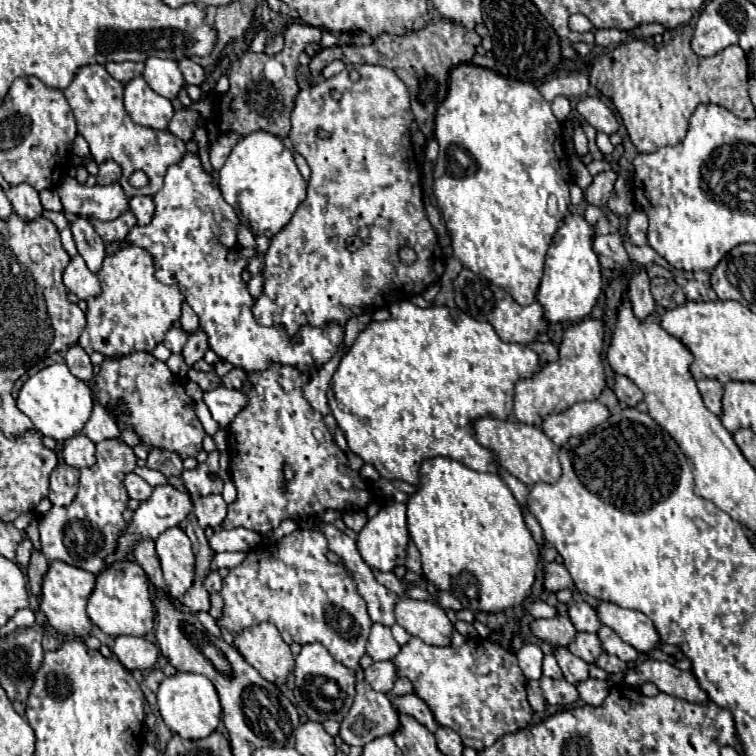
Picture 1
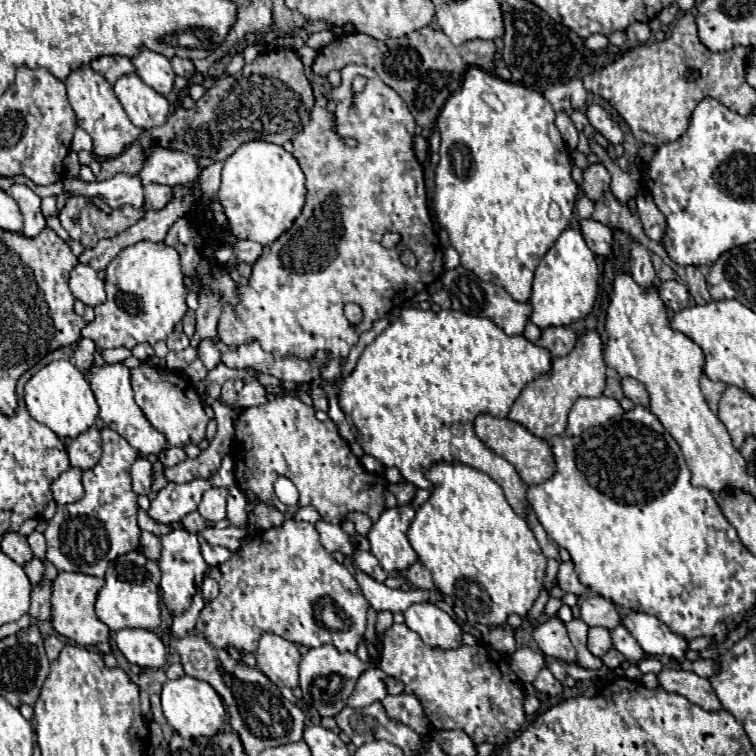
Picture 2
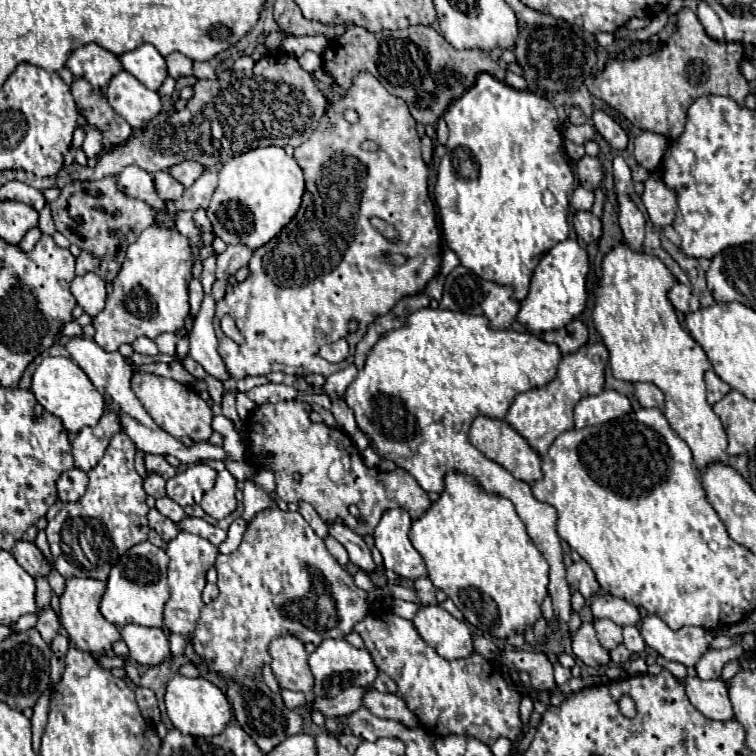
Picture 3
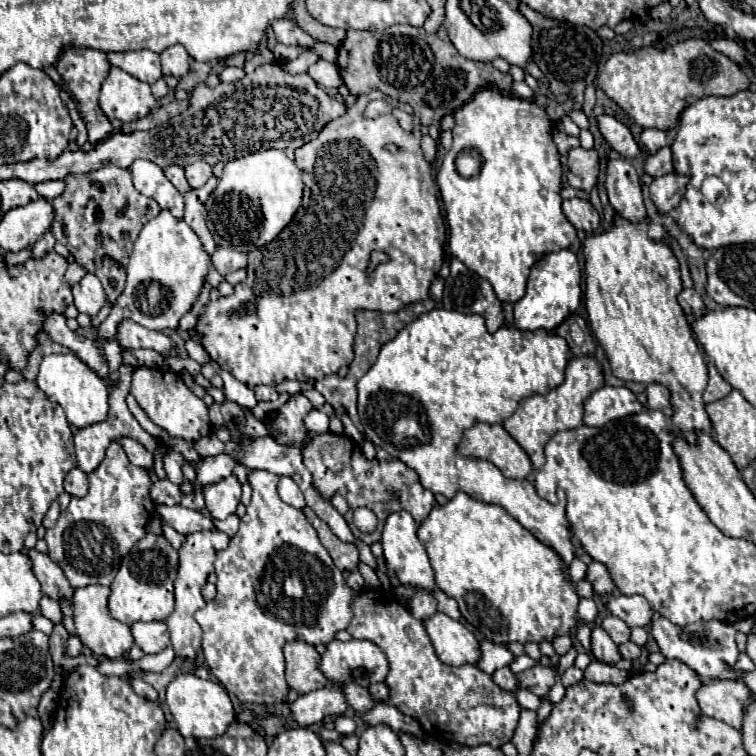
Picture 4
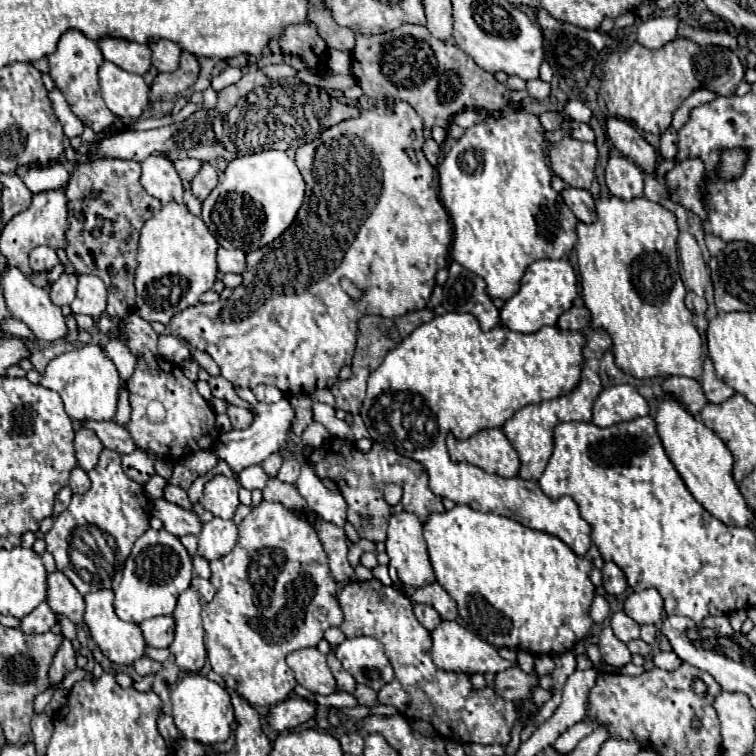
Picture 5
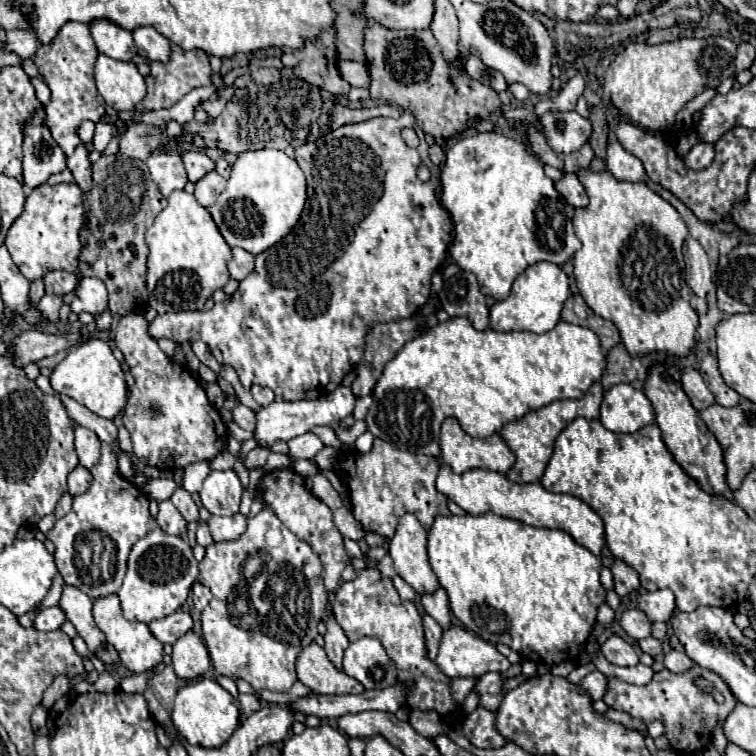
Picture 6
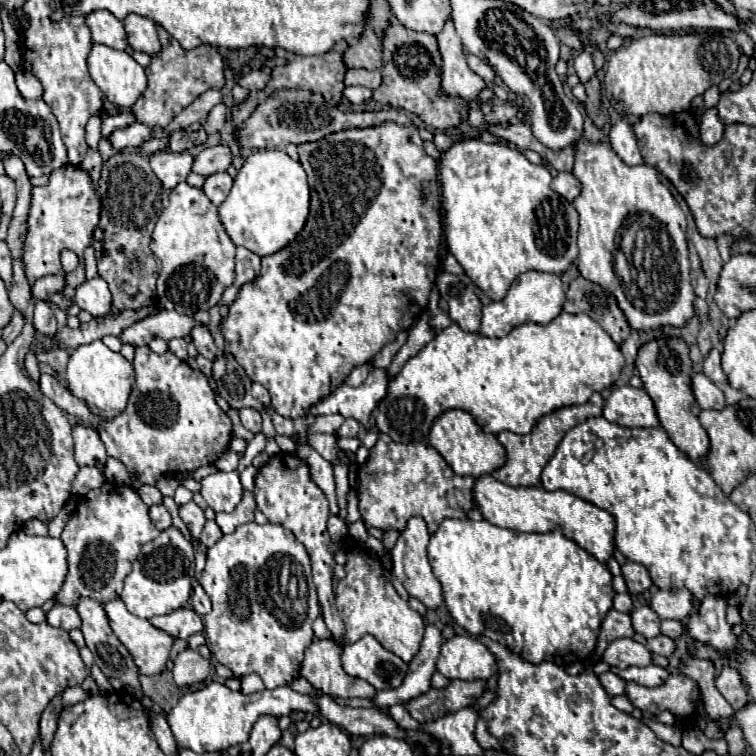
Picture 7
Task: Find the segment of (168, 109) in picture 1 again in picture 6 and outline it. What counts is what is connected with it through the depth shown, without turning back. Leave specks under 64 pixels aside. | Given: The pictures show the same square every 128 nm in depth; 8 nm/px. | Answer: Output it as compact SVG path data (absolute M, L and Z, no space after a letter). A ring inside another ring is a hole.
M98 54L94 64L94 80L104 102L118 112L134 110L146 94L146 82L136 64L120 62L106 54Z

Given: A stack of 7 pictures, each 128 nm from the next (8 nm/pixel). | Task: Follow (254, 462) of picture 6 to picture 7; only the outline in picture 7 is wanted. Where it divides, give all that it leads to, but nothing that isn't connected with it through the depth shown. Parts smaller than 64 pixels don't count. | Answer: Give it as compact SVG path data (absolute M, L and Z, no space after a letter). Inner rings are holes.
M231 408L228 412L228 416L230 416L230 419L232 420L232 432L234 436L243 438L248 443L253 439L254 435L244 428L238 417L239 413L237 411L237 409Z

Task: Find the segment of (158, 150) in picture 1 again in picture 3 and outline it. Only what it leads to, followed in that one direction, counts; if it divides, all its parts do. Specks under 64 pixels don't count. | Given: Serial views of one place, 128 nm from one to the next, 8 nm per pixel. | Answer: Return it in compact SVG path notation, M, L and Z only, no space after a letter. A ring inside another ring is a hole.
M74 80L72 84L72 96L76 104L84 110L84 116L88 118L88 124L94 124L102 136L104 146L116 146L130 138L132 126L120 118L108 104L108 100L94 92L94 88L86 80ZM182 162L182 164L178 164L178 166L172 166L168 172L178 180L178 182L182 182L184 186L192 186L200 176L202 176L202 172L204 172L206 168L200 164L200 162Z

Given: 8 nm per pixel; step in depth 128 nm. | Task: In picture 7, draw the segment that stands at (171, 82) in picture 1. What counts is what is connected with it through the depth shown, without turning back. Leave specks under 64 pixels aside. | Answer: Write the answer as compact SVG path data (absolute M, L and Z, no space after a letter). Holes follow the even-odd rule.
M98 10L90 12L86 16L86 24L92 30L92 40L116 50L124 50L128 46L126 42L126 30L122 22L112 16L108 10Z

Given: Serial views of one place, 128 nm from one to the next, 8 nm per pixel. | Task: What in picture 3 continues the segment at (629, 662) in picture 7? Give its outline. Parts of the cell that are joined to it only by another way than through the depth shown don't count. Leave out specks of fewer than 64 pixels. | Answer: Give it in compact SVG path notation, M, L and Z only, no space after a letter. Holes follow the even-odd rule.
M584 622L580 630L576 632L576 636L572 636L572 648L574 648L574 654L586 666L594 668L594 666L604 666L610 662L610 652L602 648L602 644L598 642L592 622Z

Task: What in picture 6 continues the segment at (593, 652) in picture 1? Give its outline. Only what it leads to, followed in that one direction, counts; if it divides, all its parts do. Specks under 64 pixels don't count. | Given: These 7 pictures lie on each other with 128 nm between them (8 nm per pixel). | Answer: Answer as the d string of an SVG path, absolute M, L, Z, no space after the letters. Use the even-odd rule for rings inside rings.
M632 608L632 610L626 610L622 616L620 616L620 626L622 630L634 638L634 640L642 640L642 638L648 638L652 634L652 622L648 620L648 616L644 612L640 612L638 608Z

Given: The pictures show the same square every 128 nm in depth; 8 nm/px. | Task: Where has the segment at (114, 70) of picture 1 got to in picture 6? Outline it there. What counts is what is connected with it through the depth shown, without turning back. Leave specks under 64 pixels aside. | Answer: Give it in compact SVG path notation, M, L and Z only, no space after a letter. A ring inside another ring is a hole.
M68 22L60 28L56 34L56 40L52 44L40 44L38 50L32 56L34 64L40 70L42 80L48 84L52 98L44 106L46 110L46 124L52 132L52 138L60 144L60 148L70 156L74 148L78 146L78 126L84 120L100 122L104 116L104 98L98 94L94 84L94 62L98 58L98 48L90 36L88 24L82 22Z

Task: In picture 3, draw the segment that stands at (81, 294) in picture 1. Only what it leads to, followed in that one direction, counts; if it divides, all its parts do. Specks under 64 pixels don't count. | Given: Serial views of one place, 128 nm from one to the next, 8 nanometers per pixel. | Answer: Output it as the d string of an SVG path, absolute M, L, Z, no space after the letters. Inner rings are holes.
M88 272L84 276L76 276L72 280L70 290L72 290L78 306L82 306L82 310L88 316L94 318L104 308L104 302L106 302L106 282L98 274Z

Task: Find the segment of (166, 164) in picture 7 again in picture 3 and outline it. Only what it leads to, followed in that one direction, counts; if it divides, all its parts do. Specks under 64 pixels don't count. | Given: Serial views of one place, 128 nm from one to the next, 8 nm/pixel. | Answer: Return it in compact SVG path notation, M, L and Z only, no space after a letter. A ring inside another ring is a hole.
M128 166L118 174L118 186L134 198L140 198L154 206L156 210L166 210L166 200L160 198L154 186L154 176L150 172L144 172L142 168ZM174 212L172 214L172 222L174 222L174 228L178 232L182 232L184 236L188 236L190 244L196 248L196 244L200 240L200 232L192 222L192 212Z

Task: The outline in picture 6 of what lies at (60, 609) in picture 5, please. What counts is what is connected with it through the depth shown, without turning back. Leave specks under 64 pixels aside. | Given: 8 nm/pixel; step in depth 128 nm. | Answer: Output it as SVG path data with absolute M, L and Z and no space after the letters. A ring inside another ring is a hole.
M64 586L62 600L60 600L60 608L66 612L68 620L76 626L78 634L84 638L84 642L90 648L90 652L98 660L102 660L106 666L118 668L120 666L118 652L114 648L110 648L110 644L106 642L106 636L96 626L96 622L92 618L92 604L94 604L92 598L88 598L78 588Z

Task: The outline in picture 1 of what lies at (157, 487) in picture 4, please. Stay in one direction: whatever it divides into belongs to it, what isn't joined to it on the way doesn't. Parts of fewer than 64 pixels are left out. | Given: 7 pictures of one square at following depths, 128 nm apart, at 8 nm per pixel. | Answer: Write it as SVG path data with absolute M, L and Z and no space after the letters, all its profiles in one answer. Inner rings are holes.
M134 472L126 474L124 486L126 486L126 490L128 490L128 496L130 496L130 498L136 498L136 500L140 500L140 502L148 500L148 496L152 494L152 486L150 486L148 482L144 482L144 480L142 480L138 474L134 474Z

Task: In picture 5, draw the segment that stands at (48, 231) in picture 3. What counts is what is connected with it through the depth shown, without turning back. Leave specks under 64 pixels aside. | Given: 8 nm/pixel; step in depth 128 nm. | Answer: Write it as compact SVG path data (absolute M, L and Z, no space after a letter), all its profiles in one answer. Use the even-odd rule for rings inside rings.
M38 246L32 254L30 254L30 266L36 274L40 272L48 272L52 270L56 264L60 264L56 250L52 250L50 246Z

